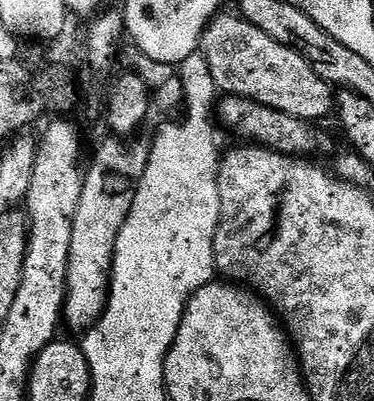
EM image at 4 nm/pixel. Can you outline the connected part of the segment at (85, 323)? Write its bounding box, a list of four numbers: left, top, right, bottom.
[63,136,150,332]

